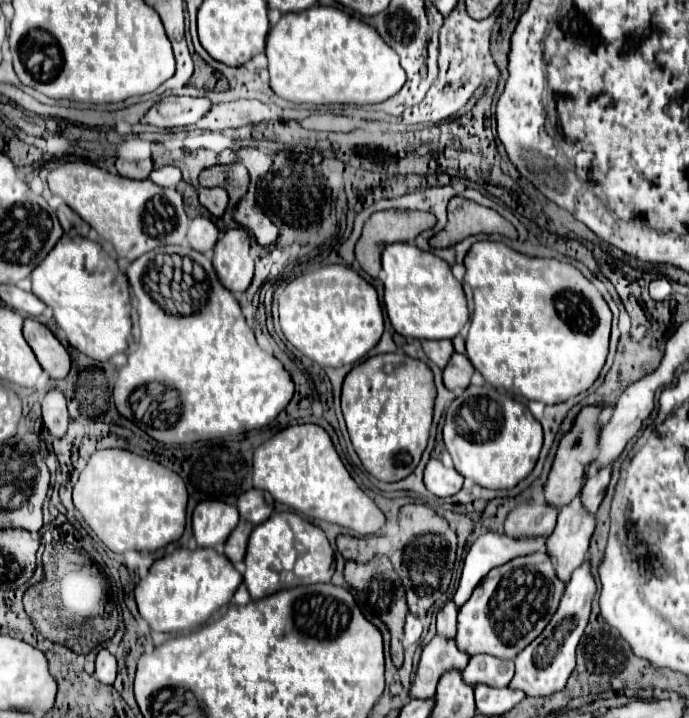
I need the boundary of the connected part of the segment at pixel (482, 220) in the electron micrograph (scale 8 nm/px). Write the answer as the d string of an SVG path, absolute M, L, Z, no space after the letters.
M453 197L449 201L447 211L449 211L449 221L443 231L439 231L429 239L431 247L439 247L439 249L451 247L457 241L477 233L499 233L509 239L517 239L517 231L507 219L501 219L497 211L481 207L475 201Z

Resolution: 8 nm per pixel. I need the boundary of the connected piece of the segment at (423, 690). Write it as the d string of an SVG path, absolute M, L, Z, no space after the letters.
M435 635L431 643L423 647L421 661L417 667L417 677L411 687L411 697L427 699L435 695L435 685L439 677L447 669L465 669L469 655L461 651L455 639L445 639L443 635Z

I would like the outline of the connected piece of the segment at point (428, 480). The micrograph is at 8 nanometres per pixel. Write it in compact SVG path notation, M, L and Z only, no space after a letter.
M429 459L425 465L425 487L437 497L451 497L463 487L463 477L455 469L447 469L441 461Z

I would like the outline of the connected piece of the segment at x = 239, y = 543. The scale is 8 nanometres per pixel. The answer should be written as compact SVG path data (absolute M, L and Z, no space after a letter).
M241 519L239 525L237 525L237 527L233 529L233 533L229 535L229 539L227 539L227 543L225 543L225 557L227 557L233 565L237 565L237 563L243 561L245 549L247 549L247 539L249 539L251 531L253 531L253 525Z

